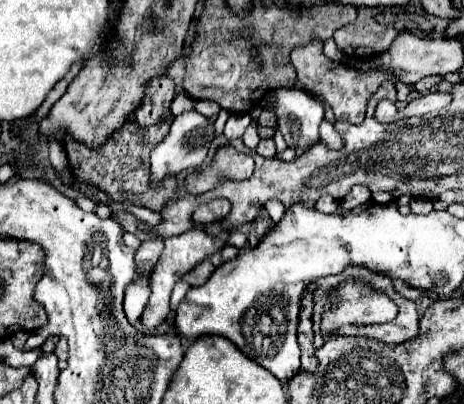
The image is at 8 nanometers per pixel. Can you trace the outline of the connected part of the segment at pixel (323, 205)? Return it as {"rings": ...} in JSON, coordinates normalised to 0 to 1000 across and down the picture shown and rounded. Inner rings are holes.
{"rings":[[[696,483],[683,502],[679,502],[679,517],[692,522],[692,527],[726,527],[726,512],[731,502],[722,493],[713,493],[713,483]]]}

